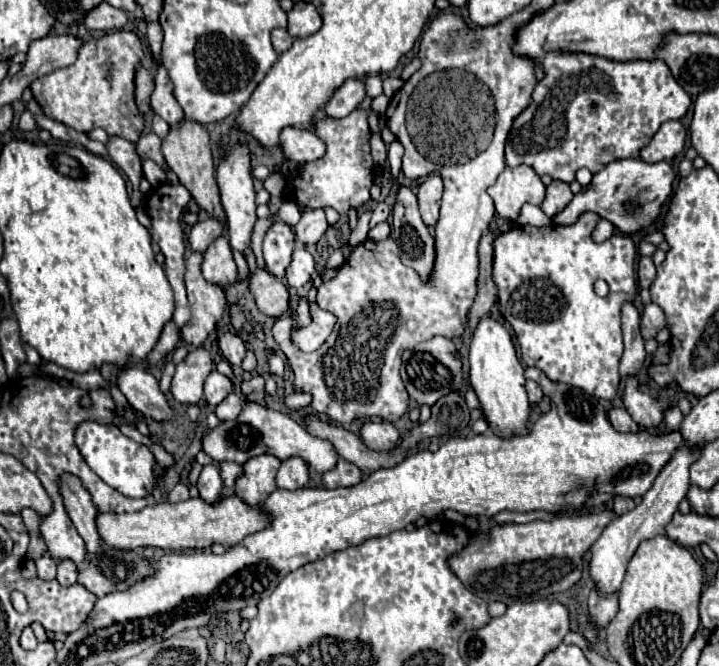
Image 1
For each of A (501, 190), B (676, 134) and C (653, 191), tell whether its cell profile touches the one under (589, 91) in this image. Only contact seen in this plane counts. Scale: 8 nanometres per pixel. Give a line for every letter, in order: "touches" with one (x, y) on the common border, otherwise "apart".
A: touches (528, 166)
B: touches (656, 132)
C: touches (616, 160)

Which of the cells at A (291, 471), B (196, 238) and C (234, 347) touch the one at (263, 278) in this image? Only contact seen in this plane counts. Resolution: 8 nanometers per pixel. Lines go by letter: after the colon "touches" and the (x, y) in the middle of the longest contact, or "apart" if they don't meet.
A: apart
B: apart
C: apart

